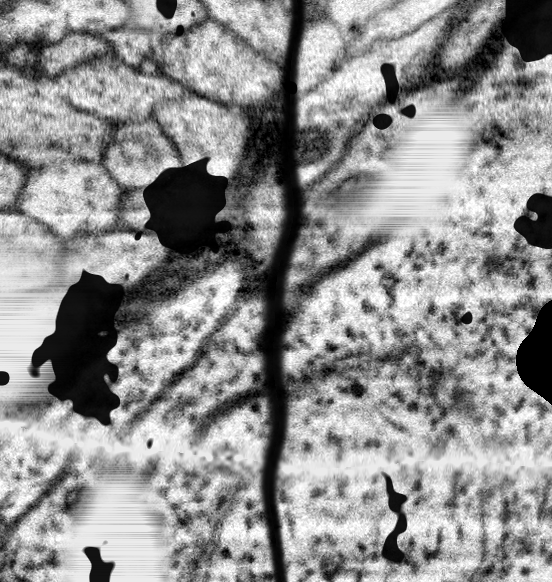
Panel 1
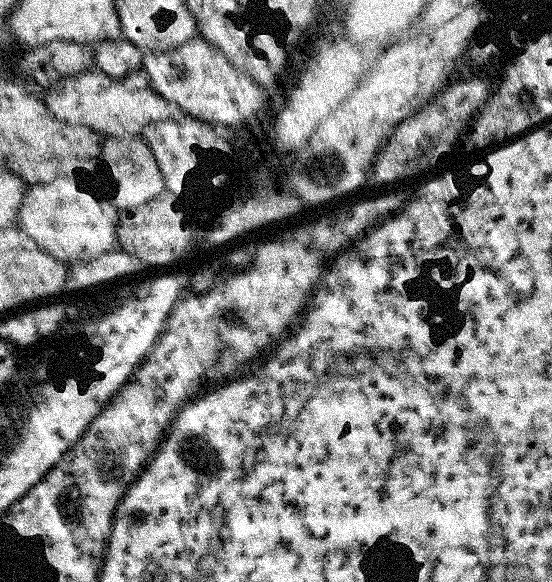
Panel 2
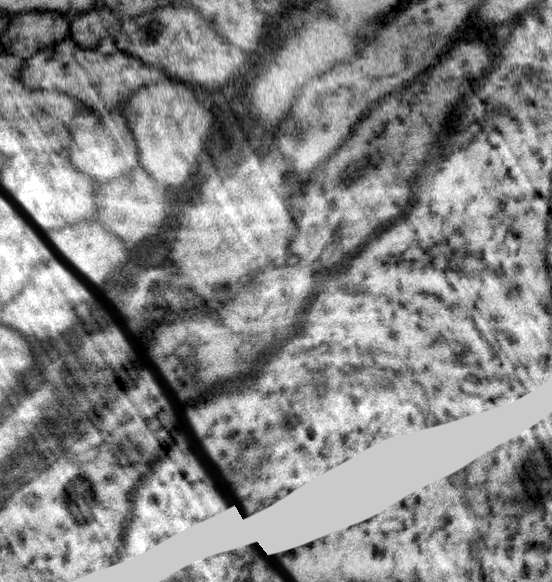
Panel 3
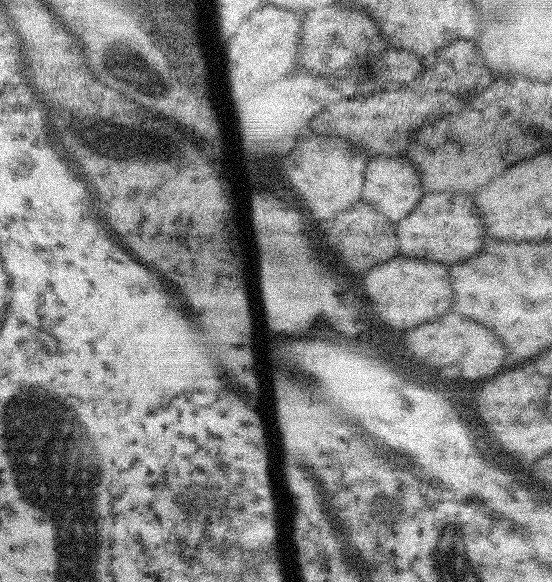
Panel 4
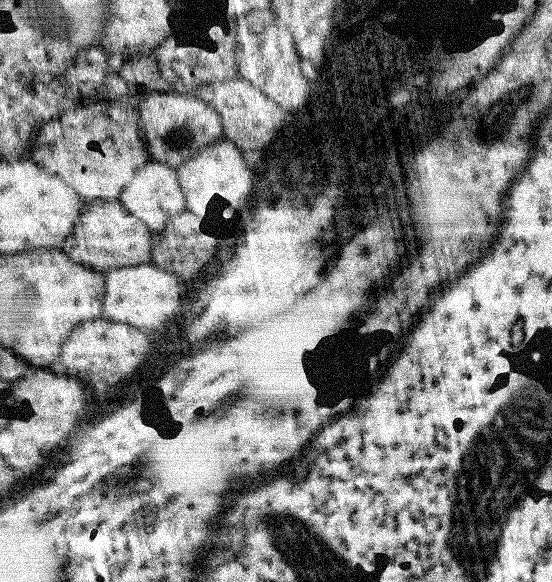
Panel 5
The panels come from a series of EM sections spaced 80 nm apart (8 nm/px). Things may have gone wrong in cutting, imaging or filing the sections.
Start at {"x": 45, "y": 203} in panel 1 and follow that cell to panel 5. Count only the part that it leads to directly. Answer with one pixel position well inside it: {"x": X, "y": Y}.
{"x": 106, "y": 238}

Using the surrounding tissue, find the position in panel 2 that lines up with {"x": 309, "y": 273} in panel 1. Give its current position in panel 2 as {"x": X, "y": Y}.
{"x": 316, "y": 246}

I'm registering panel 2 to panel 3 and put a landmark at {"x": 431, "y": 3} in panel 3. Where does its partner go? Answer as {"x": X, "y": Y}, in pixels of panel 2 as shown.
{"x": 446, "y": 24}

